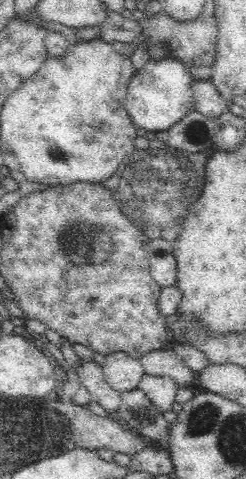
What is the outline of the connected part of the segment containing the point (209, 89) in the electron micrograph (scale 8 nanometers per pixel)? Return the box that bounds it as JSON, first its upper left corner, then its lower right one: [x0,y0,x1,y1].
[192,79,228,119]

